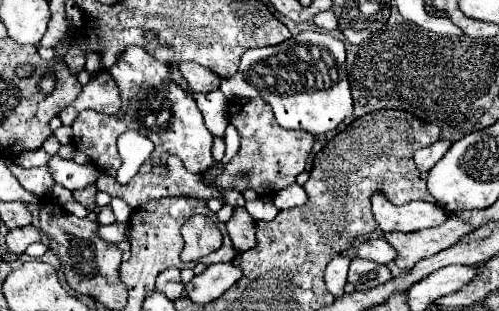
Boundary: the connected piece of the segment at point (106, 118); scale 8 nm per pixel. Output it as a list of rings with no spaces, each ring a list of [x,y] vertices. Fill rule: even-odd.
[[[127,47],[115,65],[107,69],[119,85],[121,91],[121,109],[113,115],[99,111],[83,111],[73,123],[73,147],[87,153],[89,161],[103,173],[115,177],[121,165],[117,153],[117,137],[125,131],[137,131],[149,137],[155,143],[153,159],[163,155],[177,155],[189,173],[205,173],[213,167],[211,155],[211,133],[203,123],[203,115],[197,107],[197,101],[175,85],[169,77],[169,65],[157,61],[143,47]],[[129,93],[129,95],[127,95]],[[137,93],[137,95],[131,95]]]

